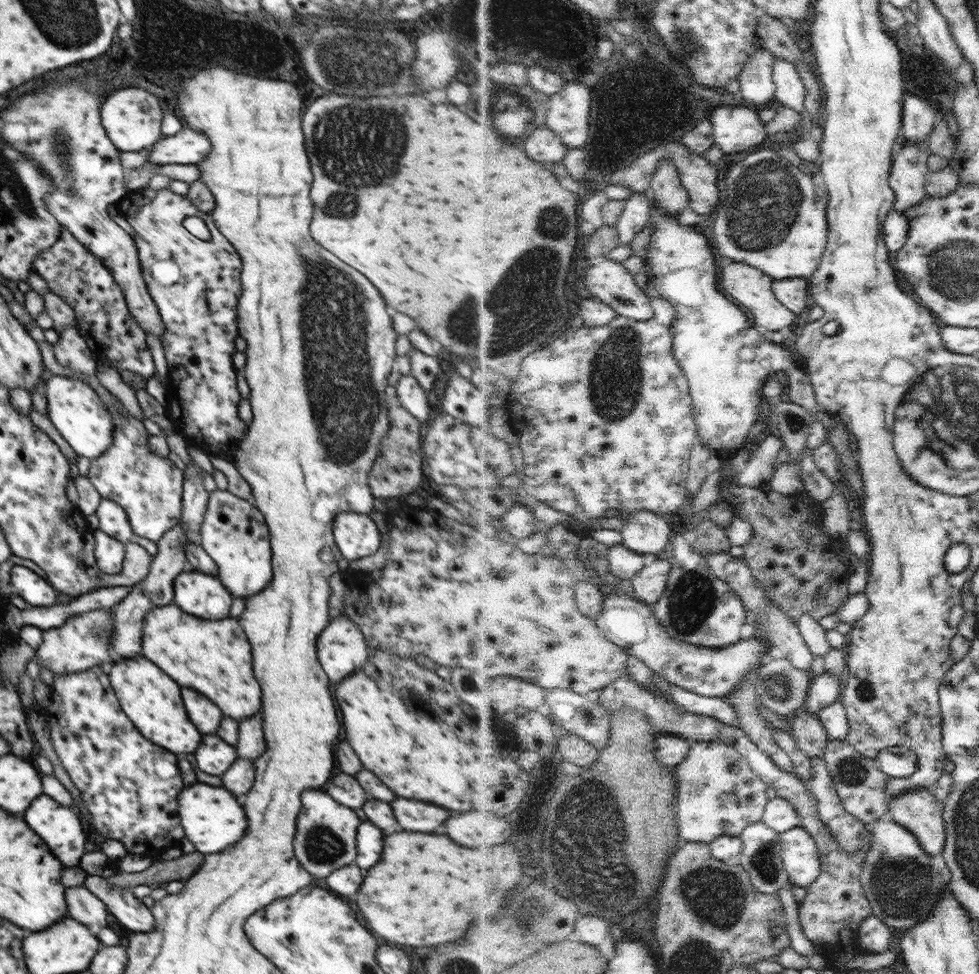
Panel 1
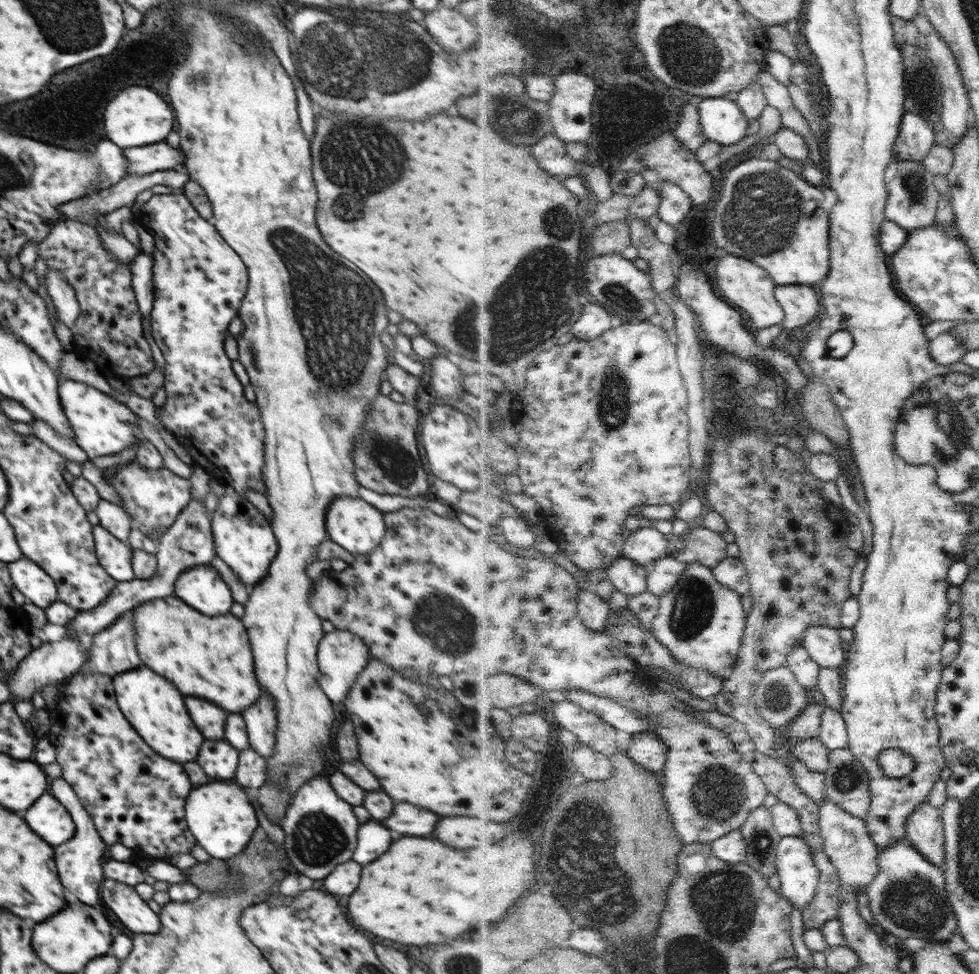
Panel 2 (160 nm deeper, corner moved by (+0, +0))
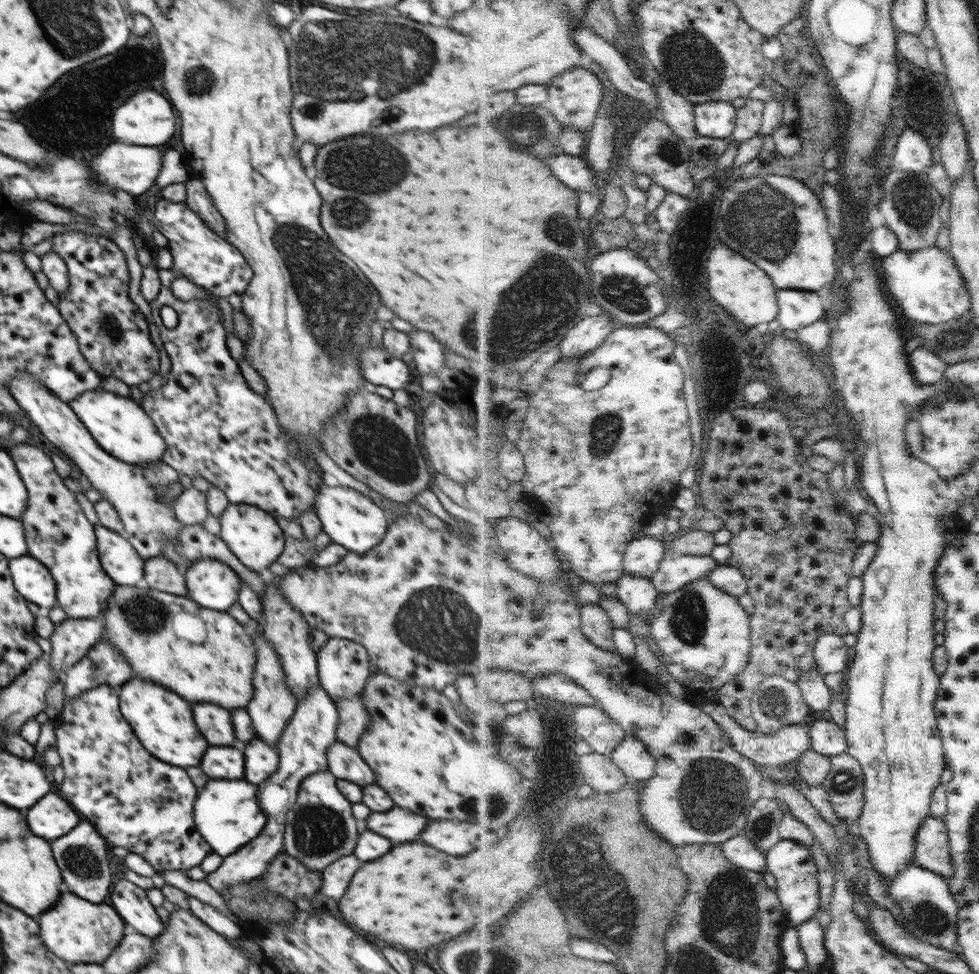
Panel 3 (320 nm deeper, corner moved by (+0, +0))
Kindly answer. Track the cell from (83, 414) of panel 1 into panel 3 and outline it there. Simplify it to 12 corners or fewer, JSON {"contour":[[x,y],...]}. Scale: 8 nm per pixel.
{"contour":[[103,388],[70,408],[98,446],[132,464],[166,444],[131,396]]}

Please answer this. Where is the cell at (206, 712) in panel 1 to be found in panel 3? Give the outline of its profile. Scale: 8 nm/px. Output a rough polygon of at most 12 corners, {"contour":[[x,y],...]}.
{"contour":[[196,704],[194,720],[212,746],[236,744],[232,718],[220,706]]}

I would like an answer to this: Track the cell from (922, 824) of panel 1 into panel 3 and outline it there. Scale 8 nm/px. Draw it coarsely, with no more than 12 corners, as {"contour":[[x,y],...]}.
{"contour":[[942,817],[917,834],[916,863],[947,880],[955,874]]}

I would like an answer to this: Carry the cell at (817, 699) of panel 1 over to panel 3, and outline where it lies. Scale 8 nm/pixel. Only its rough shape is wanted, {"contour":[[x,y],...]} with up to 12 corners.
{"contour":[[717,700],[700,704],[733,745],[757,764],[799,762],[813,748],[811,726],[776,734],[744,728]]}

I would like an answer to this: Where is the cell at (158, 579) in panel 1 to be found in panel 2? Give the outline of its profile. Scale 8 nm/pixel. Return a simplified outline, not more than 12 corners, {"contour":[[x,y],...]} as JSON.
{"contour":[[131,610],[88,639],[81,672],[140,667]]}

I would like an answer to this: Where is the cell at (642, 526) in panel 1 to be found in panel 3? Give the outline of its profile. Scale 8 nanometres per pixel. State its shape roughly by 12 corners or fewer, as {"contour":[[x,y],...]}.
{"contour":[[636,539],[627,550],[625,571],[653,579],[662,567],[664,540]]}

